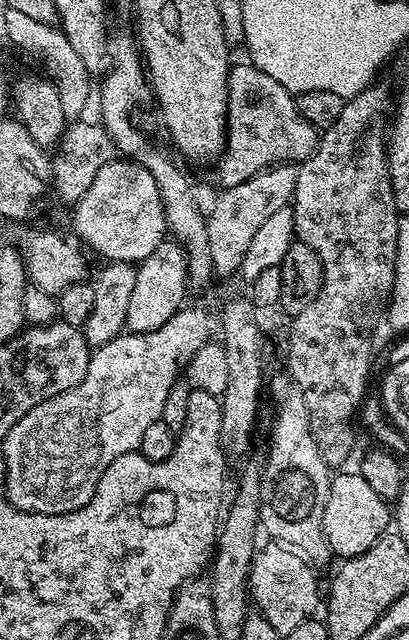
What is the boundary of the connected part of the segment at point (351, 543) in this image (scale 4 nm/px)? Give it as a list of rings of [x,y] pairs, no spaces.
[[[359,473],[337,474],[330,478],[327,501],[323,505],[323,533],[330,552],[344,561],[359,553],[367,553],[367,549],[390,530],[391,507],[386,499],[375,493],[375,489],[371,489],[371,485],[367,485],[367,481],[363,481]]]

